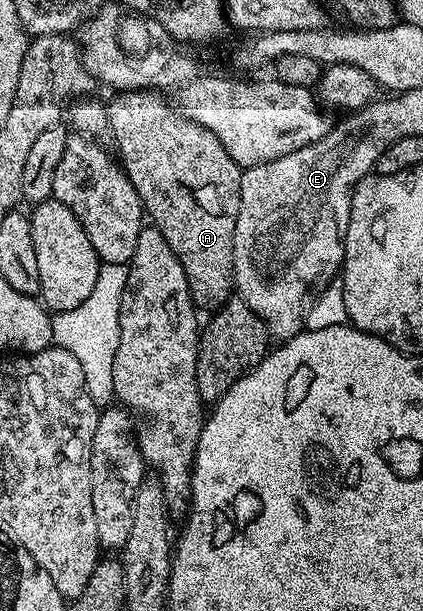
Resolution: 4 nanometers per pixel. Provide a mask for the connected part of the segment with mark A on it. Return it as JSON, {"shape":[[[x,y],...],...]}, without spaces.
{"shape":[[[139,87],[136,90],[128,92],[117,92],[116,98],[111,102],[107,102],[108,111],[108,128],[110,137],[116,140],[115,152],[118,154],[118,160],[124,170],[124,174],[130,179],[130,183],[134,183],[134,191],[138,191],[141,203],[144,204],[144,212],[150,218],[151,224],[158,230],[162,231],[162,235],[166,235],[166,243],[170,243],[170,247],[174,251],[174,255],[178,255],[178,263],[182,263],[182,271],[186,271],[186,283],[188,290],[192,296],[192,304],[197,310],[209,311],[220,310],[234,293],[234,282],[232,279],[232,268],[234,267],[234,227],[236,226],[236,216],[238,215],[238,207],[240,206],[240,175],[241,168],[234,163],[234,159],[230,159],[230,155],[222,143],[218,143],[214,133],[202,127],[198,123],[194,123],[190,119],[186,119],[175,108],[168,109],[168,105],[163,101],[159,92],[153,91],[148,87]]]}

